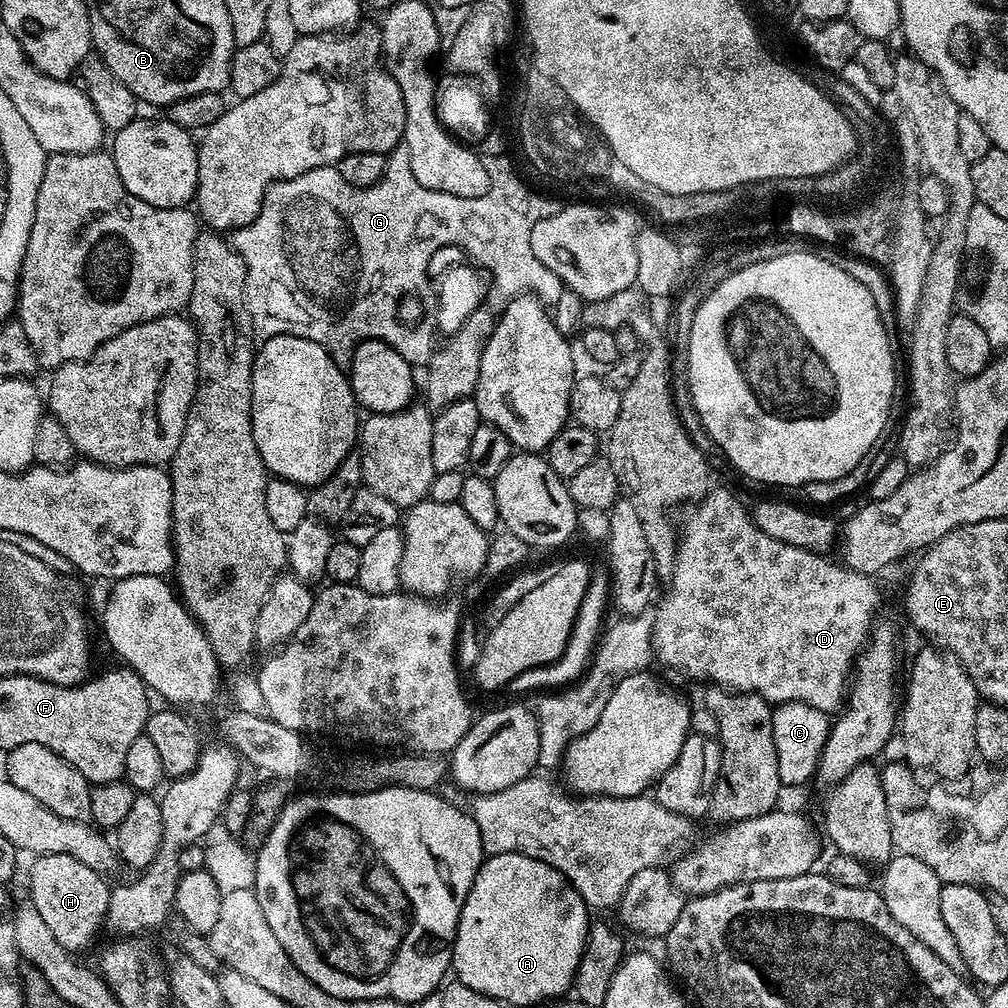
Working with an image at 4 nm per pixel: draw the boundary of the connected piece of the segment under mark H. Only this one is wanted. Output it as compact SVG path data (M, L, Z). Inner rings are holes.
M46 853L37 855L28 872L30 903L42 914L46 927L67 952L79 954L96 936L104 924L110 902L110 884L86 862L70 858L70 854Z

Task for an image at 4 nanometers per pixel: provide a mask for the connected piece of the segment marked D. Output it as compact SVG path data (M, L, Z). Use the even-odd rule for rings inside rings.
M713 487L708 495L699 501L697 512L689 514L682 520L682 527L678 532L676 546L676 561L672 575L667 577L668 589L663 589L659 597L660 609L652 616L652 655L657 661L661 660L668 668L689 676L692 680L708 680L709 685L717 688L727 688L730 692L753 692L775 706L785 704L791 700L801 700L829 714L836 714L843 709L846 703L846 689L850 684L850 673L868 642L868 637L877 619L876 607L880 604L880 592L871 575L866 572L855 572L845 568L843 563L827 560L824 554L807 552L801 548L790 546L786 542L778 542L770 538L757 526L752 519L749 509L728 488Z

